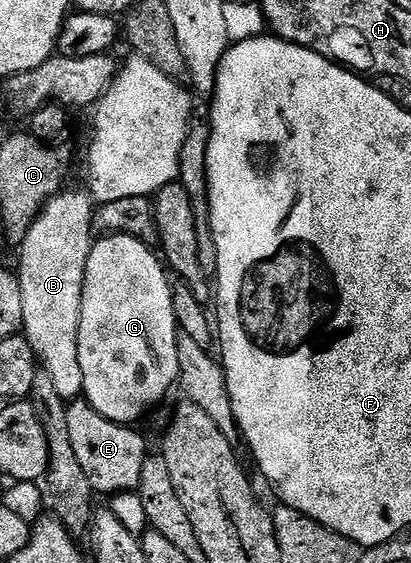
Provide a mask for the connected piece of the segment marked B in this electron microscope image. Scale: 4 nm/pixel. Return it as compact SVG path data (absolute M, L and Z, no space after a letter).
M60 191L43 206L39 218L29 227L27 236L21 242L23 250L19 253L19 269L17 276L21 283L21 299L23 300L23 327L33 352L41 362L42 372L53 379L53 387L57 395L65 402L72 402L83 397L83 376L81 375L81 359L79 358L79 324L81 323L81 307L83 306L83 284L87 260L93 244L93 202L86 192L67 193Z

